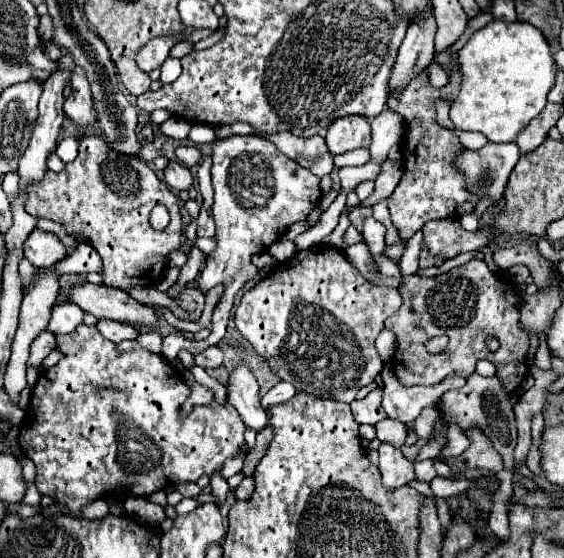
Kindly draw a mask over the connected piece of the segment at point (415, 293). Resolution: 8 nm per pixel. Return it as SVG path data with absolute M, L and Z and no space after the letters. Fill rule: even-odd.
M474 258L468 264L454 268L446 274L440 274L440 276L432 276L432 278L406 276L404 286L400 286L398 290L404 296L404 304L394 316L386 320L386 328L396 334L396 360L394 362L398 364L398 368L394 368L394 374L402 384L434 386L434 384L440 384L450 374L468 378L474 372L478 360L490 360L496 366L496 374L506 392L512 394L520 388L520 382L528 376L526 352L528 352L530 340L518 326L520 324L520 294L516 294L514 282L506 282L500 274L490 272L484 260ZM432 336L448 336L448 346L444 348L444 352L430 354L424 348L424 342ZM488 336L496 336L500 342L500 348L494 354L486 350L484 340Z

